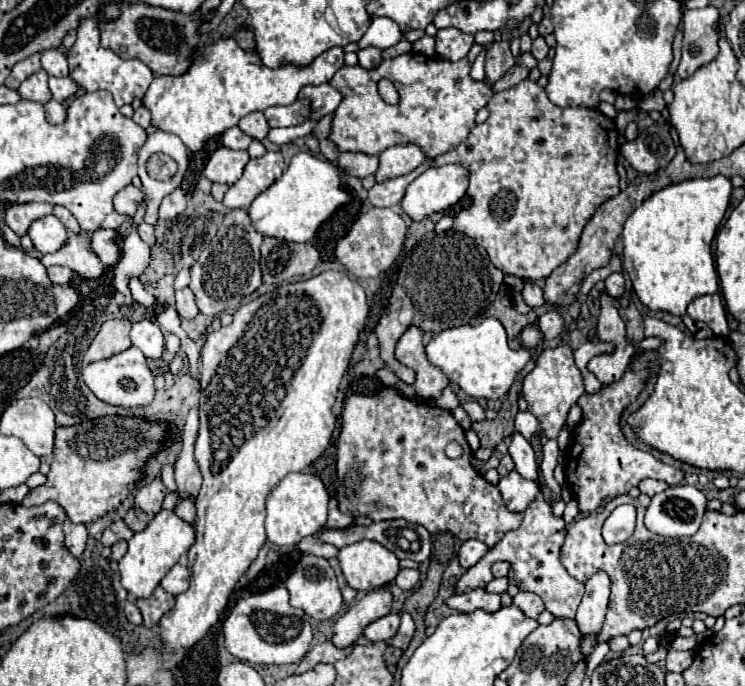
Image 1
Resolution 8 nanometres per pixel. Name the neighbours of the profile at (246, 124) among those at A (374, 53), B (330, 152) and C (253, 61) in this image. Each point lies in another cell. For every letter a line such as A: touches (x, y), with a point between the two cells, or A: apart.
A: apart
B: apart
C: touches (248, 113)

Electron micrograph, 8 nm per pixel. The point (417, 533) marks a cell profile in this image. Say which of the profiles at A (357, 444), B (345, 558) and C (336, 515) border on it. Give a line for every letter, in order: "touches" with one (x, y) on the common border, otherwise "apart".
A: touches (407, 521)
B: touches (374, 541)
C: touches (339, 528)

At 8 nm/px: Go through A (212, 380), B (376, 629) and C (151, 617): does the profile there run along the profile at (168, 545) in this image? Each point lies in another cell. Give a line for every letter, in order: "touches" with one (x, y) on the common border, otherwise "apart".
A: touches (194, 540)
B: apart
C: touches (147, 597)

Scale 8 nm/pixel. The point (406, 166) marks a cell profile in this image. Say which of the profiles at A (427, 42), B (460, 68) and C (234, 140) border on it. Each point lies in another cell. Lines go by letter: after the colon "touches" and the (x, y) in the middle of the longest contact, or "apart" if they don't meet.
A: apart
B: touches (404, 143)
C: apart

